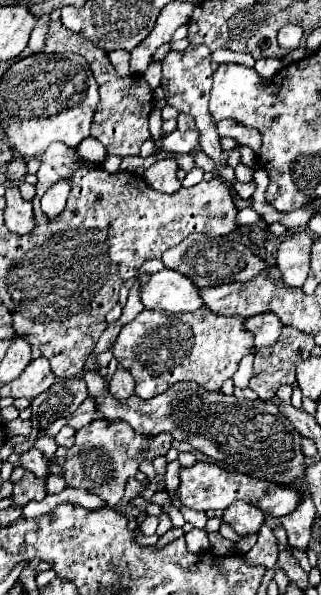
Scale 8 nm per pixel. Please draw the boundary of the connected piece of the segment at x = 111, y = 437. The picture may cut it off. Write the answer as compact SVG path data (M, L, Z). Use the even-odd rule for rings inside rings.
M93 421L87 427L81 427L75 435L75 445L65 455L65 481L69 487L87 489L89 493L99 495L109 507L115 507L119 499L123 497L123 487L129 477L135 477L139 471L139 463L143 459L153 461L157 455L165 455L171 447L173 437L169 433L155 435L151 441L145 435L135 433L125 421ZM143 447L149 449L145 453L139 453Z

